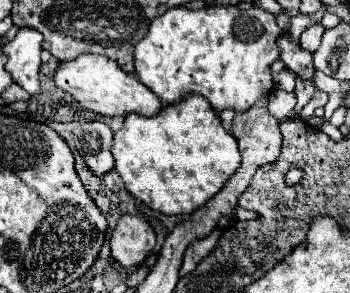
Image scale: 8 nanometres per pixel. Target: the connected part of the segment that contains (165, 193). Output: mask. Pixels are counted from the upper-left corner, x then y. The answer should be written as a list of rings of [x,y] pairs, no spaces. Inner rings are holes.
[[[199,94],[187,96],[179,104],[165,106],[157,116],[151,118],[127,114],[125,126],[113,134],[111,152],[115,156],[115,172],[125,182],[125,188],[137,200],[167,216],[191,214],[203,204],[207,204],[207,200],[211,200],[223,188],[223,184],[229,180],[229,176],[241,162],[237,140],[225,132],[211,104],[207,104],[207,100]]]

